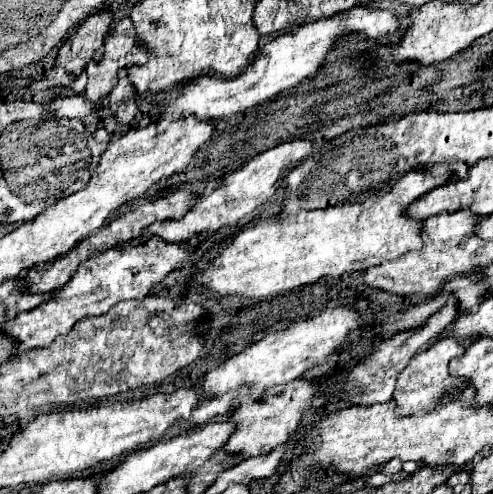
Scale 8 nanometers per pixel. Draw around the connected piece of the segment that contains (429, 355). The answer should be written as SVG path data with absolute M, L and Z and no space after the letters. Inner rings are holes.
M440 338L430 348L418 352L416 356L412 356L412 360L404 368L404 372L398 376L396 390L394 390L394 400L396 400L398 408L400 408L400 414L408 416L408 414L428 412L428 410L432 410L432 408L436 408L440 404L440 400L446 396L446 392L450 388L462 390L468 384L468 380L460 380L460 378L452 376L450 368L448 368L450 362L456 356L462 356L462 354L464 354L464 346L458 340Z

